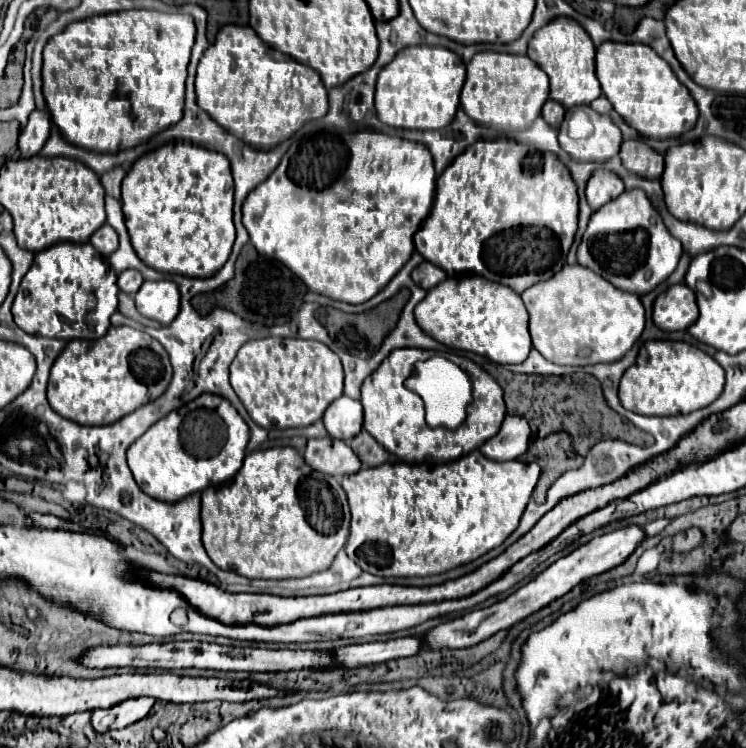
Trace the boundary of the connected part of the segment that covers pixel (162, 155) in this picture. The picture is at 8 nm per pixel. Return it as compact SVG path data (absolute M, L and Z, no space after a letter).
M165 144L141 156L127 172L123 186L123 214L137 256L155 270L169 274L183 274L195 278L213 276L229 258L235 242L233 226L233 174L231 164L223 154L189 144Z

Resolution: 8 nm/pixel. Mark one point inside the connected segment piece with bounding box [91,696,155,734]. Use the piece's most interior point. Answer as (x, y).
(132, 710)

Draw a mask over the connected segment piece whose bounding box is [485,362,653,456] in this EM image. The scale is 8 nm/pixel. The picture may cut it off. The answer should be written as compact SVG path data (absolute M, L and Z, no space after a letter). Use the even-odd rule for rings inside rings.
M487 362L485 368L489 370L489 374L495 376L495 380L499 380L503 388L507 414L517 414L527 418L531 432L537 438L543 438L545 434L551 434L553 430L561 428L571 434L573 448L581 456L585 456L589 448L607 434L609 438L625 438L627 442L637 446L653 444L653 436L641 432L629 422L623 422L623 418L607 406L601 392L601 384L591 374L575 372L573 376L525 376L525 374L513 374L507 368L491 362Z

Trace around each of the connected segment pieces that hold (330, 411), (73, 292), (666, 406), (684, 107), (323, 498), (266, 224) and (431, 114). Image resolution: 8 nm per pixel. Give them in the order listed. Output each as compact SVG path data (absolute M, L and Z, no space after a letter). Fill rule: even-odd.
M341 396L325 410L323 422L329 436L351 440L363 428L363 406L359 400Z
M59 242L35 254L35 262L21 280L11 306L15 324L47 338L87 338L97 340L109 328L109 318L117 312L117 272L89 242Z
M649 340L641 346L637 362L625 370L619 400L627 410L643 416L677 416L709 406L723 390L725 372L721 364L687 342Z
M603 42L597 48L597 78L607 100L615 112L637 132L649 138L675 138L691 130L697 122L699 110L689 90L677 82L671 66L645 44Z
M295 448L245 456L237 476L201 494L203 546L221 568L245 578L305 578L331 566L349 536L349 506L341 484L305 464Z
M303 128L293 136L277 170L245 198L243 226L261 256L285 264L311 292L361 304L373 298L411 258L413 236L431 214L433 202L435 170L425 144L375 130L311 134Z
M409 46L381 68L375 86L375 108L383 124L409 130L437 130L453 120L465 82L465 62L443 46Z

